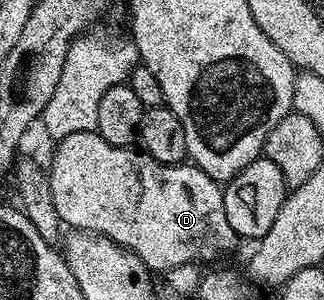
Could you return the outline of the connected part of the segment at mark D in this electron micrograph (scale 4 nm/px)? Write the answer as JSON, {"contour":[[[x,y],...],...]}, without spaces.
{"contour":[[[83,131],[82,133],[70,133],[70,137],[59,140],[55,144],[56,152],[52,155],[52,164],[47,164],[46,170],[50,181],[50,197],[54,197],[54,209],[58,209],[58,217],[65,228],[78,231],[90,231],[93,235],[104,235],[107,239],[113,239],[118,246],[132,251],[153,273],[167,273],[175,266],[187,263],[199,264],[202,259],[216,259],[227,251],[232,251],[238,244],[238,237],[234,229],[230,229],[230,221],[226,221],[226,205],[221,184],[204,172],[200,167],[191,162],[159,163],[154,157],[145,155],[143,150],[132,147],[111,147],[96,131]]]}

